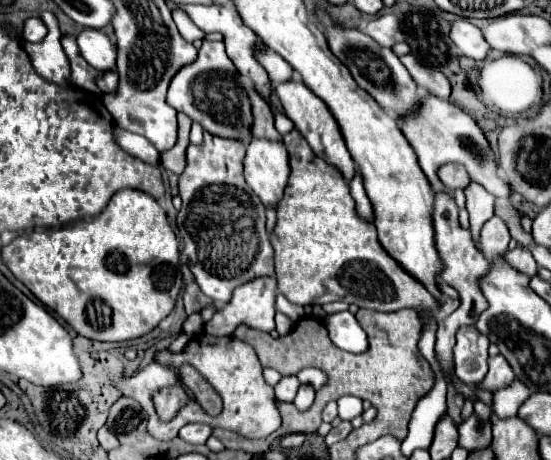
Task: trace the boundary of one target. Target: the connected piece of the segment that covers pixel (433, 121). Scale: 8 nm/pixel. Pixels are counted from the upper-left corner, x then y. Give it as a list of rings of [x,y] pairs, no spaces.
[[[429,97],[427,101],[423,101],[423,107],[419,107],[419,111],[415,115],[411,115],[411,119],[405,119],[403,133],[405,133],[407,141],[411,143],[411,147],[415,149],[419,165],[421,165],[423,173],[427,175],[427,179],[429,179],[429,183],[435,191],[451,193],[448,192],[442,182],[439,182],[437,169],[445,163],[463,163],[467,173],[471,175],[471,179],[475,183],[483,185],[491,195],[495,195],[497,199],[507,199],[509,197],[509,185],[497,171],[495,153],[491,151],[483,131],[459,107],[451,105],[449,101]]]

